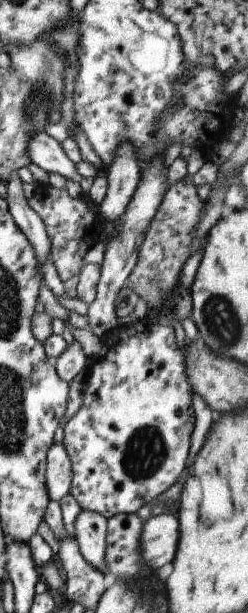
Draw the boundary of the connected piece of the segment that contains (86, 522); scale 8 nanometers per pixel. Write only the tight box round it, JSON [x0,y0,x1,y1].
[75,510,107,574]

